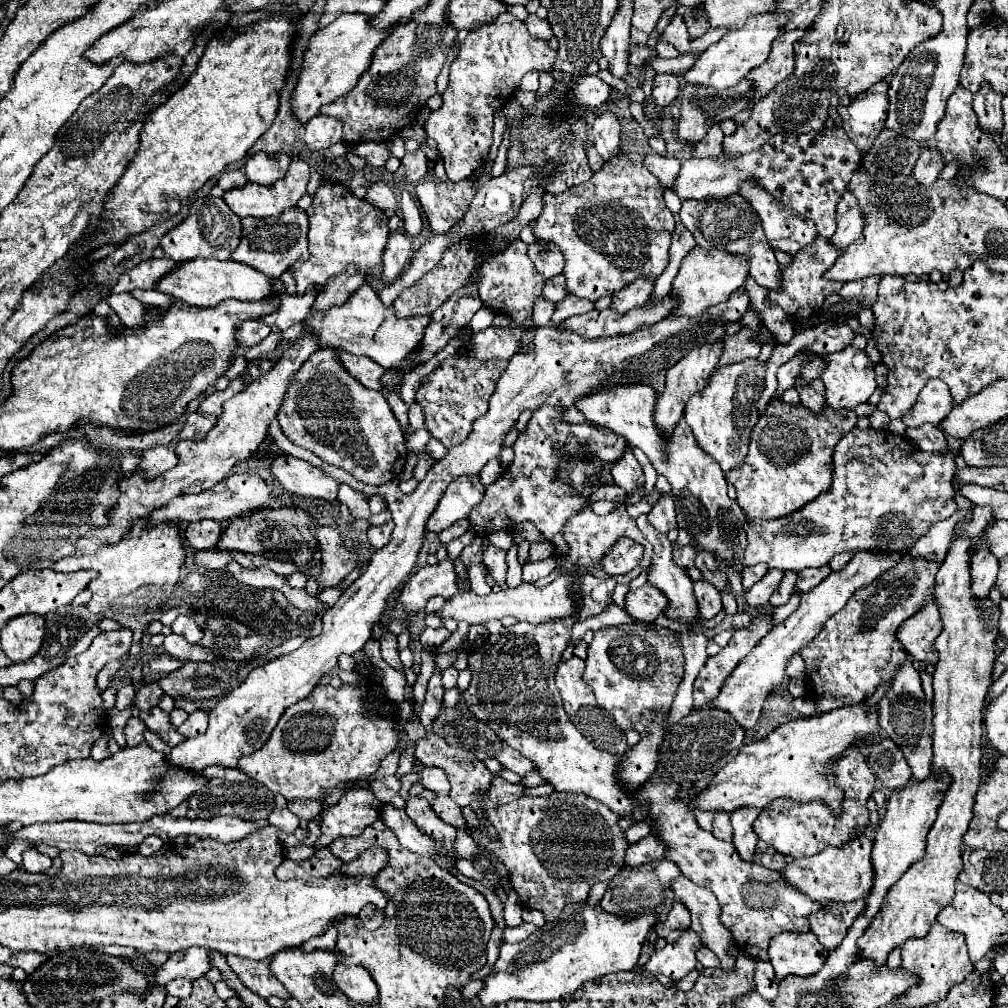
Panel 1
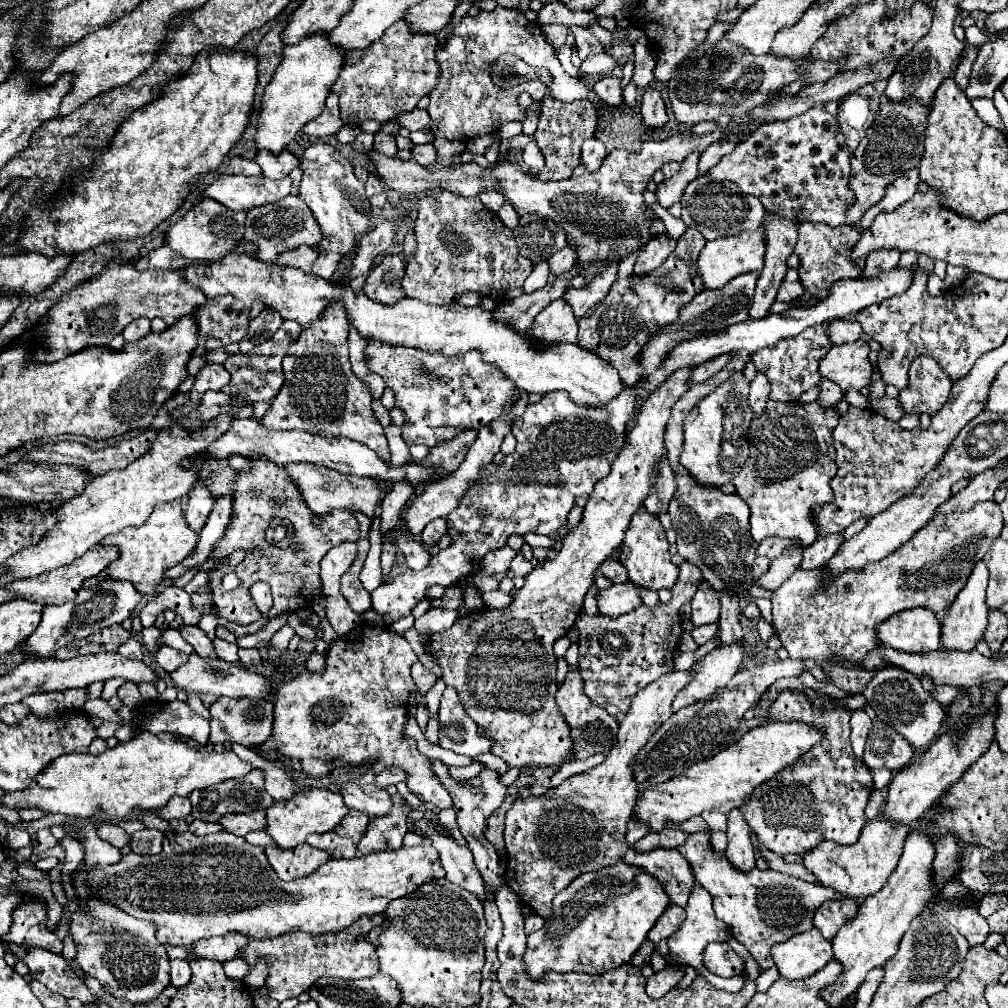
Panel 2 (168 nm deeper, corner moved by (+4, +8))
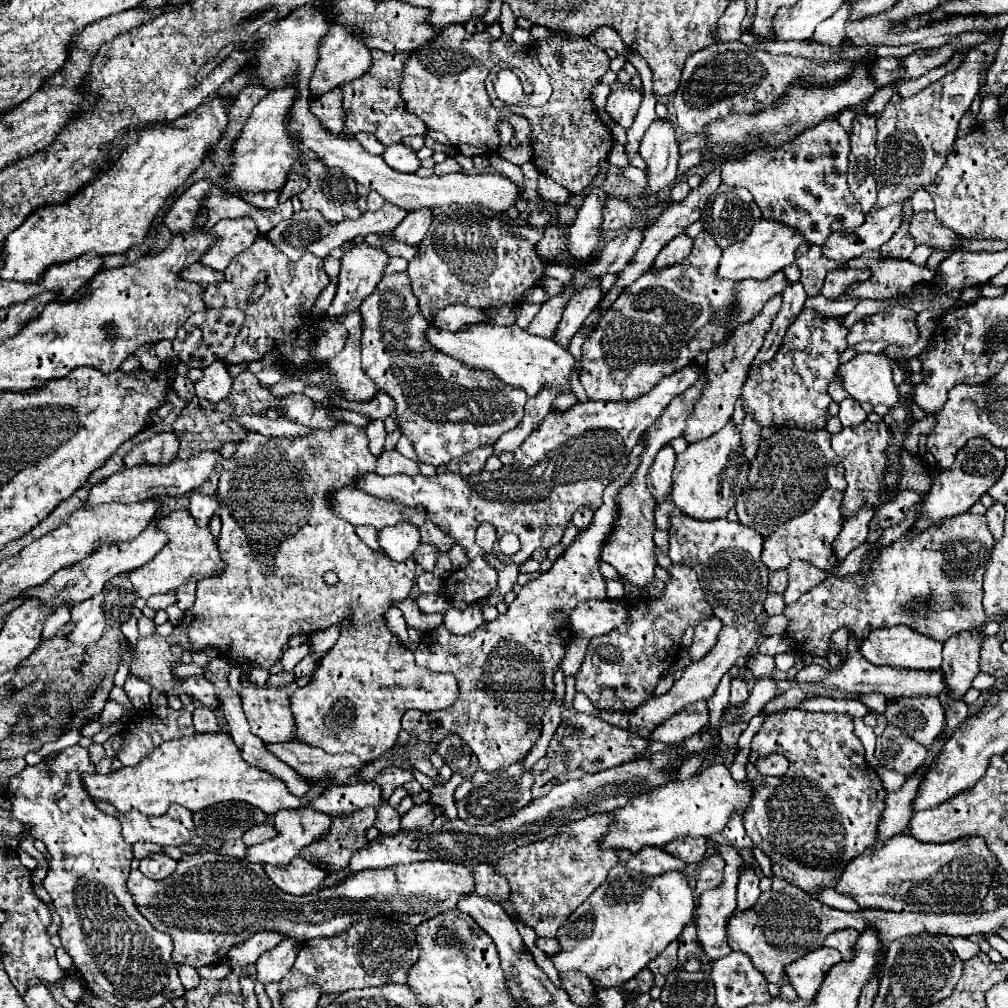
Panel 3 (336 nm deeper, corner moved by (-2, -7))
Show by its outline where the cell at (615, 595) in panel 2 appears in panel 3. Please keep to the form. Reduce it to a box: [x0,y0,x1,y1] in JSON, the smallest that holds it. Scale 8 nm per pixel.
[569,601,627,639]

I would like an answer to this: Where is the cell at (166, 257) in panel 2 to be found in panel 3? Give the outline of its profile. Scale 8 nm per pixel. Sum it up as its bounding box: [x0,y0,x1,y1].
[181,263,223,287]

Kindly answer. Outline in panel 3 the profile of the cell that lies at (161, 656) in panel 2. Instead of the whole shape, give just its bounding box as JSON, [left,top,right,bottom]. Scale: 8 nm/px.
[181,677,219,709]

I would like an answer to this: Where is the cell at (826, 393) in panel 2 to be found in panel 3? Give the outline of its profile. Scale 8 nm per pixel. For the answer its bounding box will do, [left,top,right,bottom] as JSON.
[839,399,867,427]

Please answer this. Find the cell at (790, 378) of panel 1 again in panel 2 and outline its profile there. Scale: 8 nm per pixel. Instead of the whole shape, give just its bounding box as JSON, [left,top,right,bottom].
[749,372,771,414]

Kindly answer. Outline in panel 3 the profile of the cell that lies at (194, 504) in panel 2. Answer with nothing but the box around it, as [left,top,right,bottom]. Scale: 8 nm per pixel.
[189,491,217,527]

